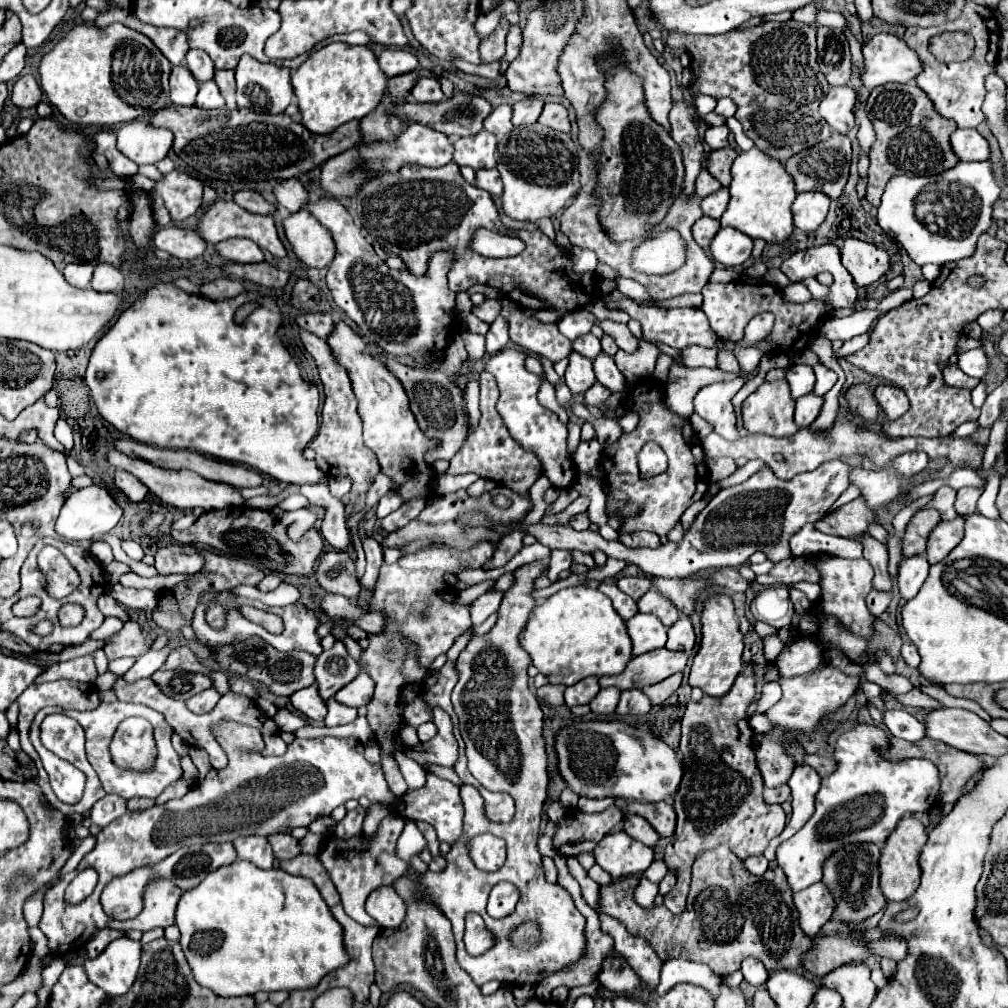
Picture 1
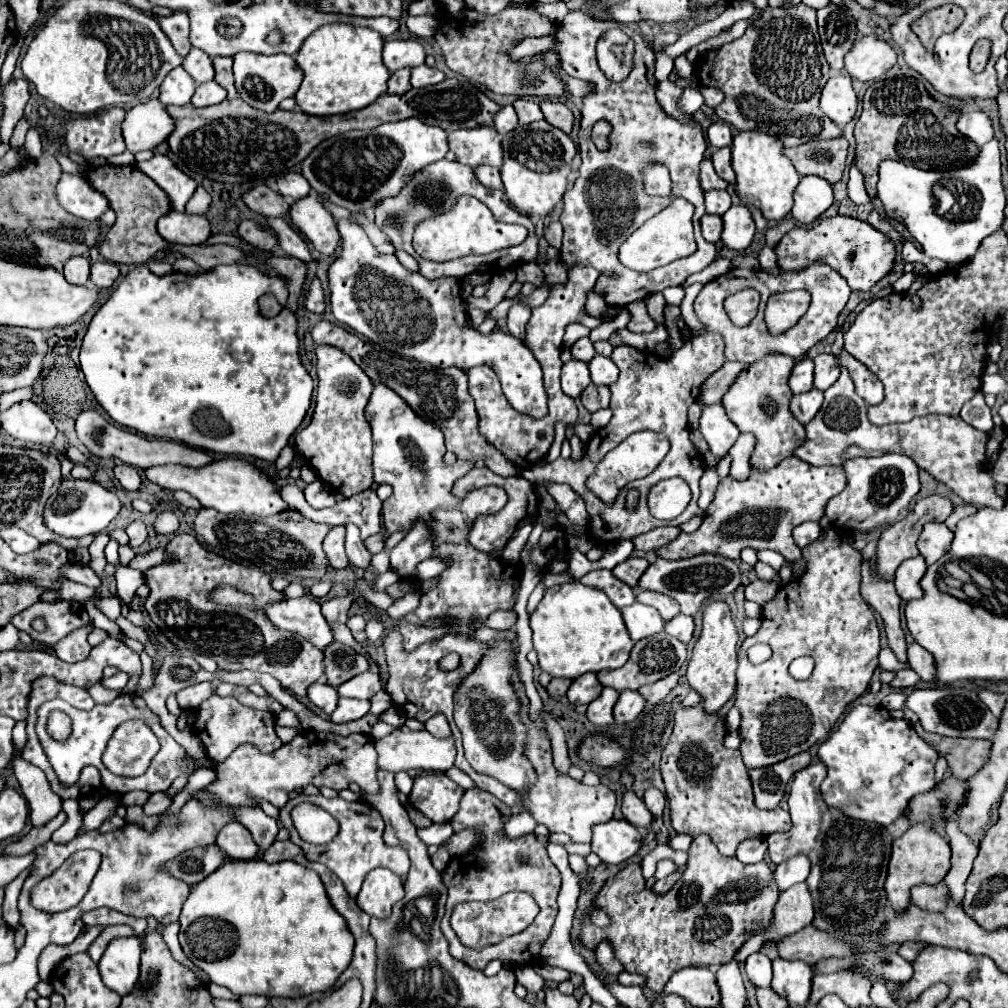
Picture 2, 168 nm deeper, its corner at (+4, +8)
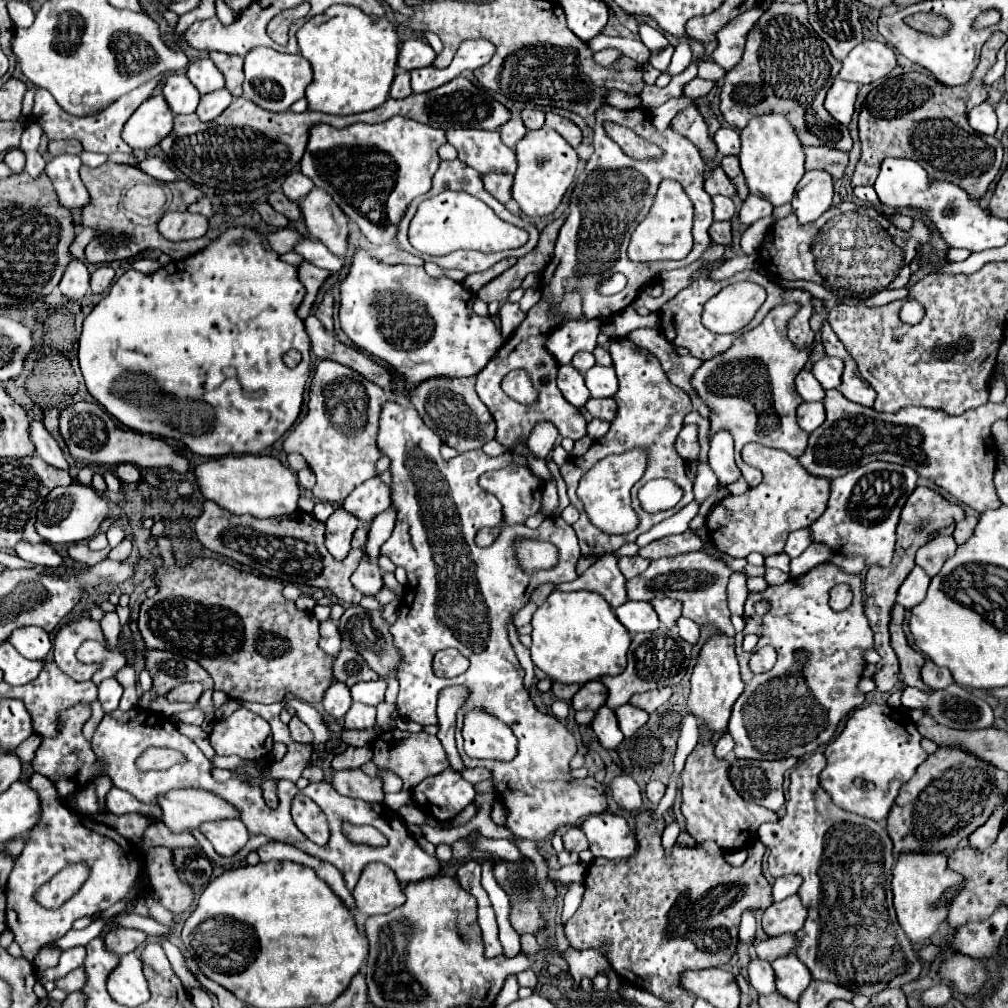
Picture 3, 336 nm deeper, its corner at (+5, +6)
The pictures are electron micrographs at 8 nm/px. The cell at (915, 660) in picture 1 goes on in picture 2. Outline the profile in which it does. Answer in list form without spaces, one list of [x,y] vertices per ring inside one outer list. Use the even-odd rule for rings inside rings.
[[[918,643],[908,645],[908,663],[920,675],[920,679],[924,683],[936,681],[936,663],[934,663],[934,657],[926,649],[922,649]]]

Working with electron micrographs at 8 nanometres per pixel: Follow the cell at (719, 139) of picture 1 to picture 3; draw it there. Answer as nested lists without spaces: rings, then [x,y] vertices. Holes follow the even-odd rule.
[[[721,127],[715,135],[713,141],[717,145],[717,151],[721,155],[739,155],[741,143],[739,143],[739,133],[731,127]]]

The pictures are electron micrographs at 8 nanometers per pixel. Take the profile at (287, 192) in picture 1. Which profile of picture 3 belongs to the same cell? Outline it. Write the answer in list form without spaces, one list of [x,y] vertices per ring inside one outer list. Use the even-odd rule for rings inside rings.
[[[291,173],[283,183],[283,193],[293,201],[299,201],[311,189],[313,189],[313,181],[309,177],[305,177],[303,173]]]

